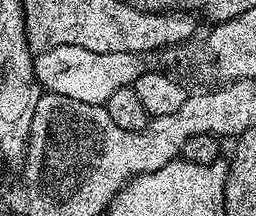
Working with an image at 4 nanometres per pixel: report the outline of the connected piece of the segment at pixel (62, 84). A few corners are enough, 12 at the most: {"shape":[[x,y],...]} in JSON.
{"shape":[[51,47],[33,58],[46,93],[104,105],[147,71],[141,53]]}

